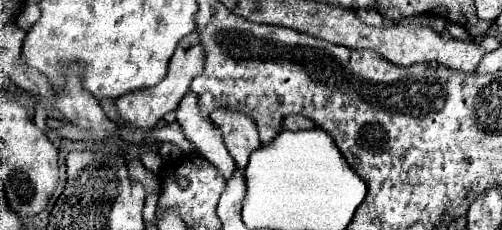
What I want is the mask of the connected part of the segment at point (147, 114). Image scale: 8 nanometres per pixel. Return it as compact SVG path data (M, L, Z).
M194 31L194 33L186 35L186 37L178 43L176 51L174 51L174 55L172 55L172 59L170 59L168 73L166 73L166 77L164 77L158 85L146 87L146 89L140 89L140 91L132 91L132 93L122 95L120 99L116 99L120 117L122 117L124 121L128 121L130 125L134 125L134 127L140 127L140 129L146 129L146 131L152 129L152 127L158 123L158 119L162 119L162 117L164 117L166 113L170 113L170 111L176 111L176 107L180 105L182 97L190 91L192 79L194 79L196 75L200 75L200 71L204 71L204 49L202 49L202 45L200 45L200 35L198 35L198 31Z

